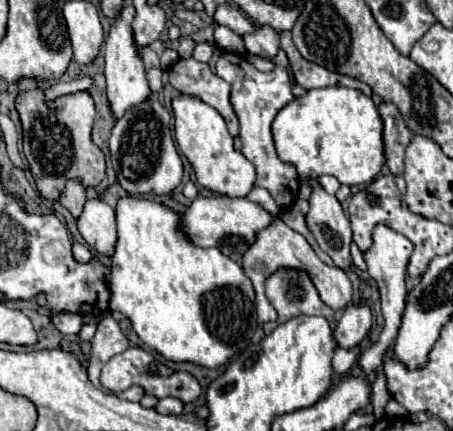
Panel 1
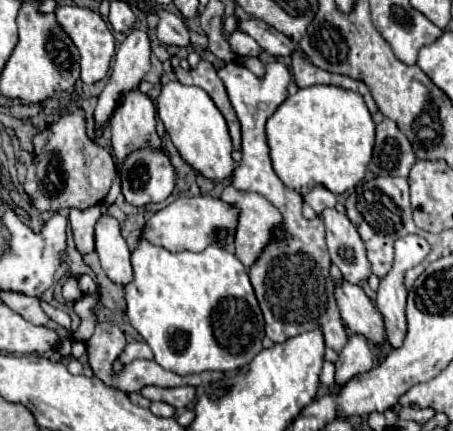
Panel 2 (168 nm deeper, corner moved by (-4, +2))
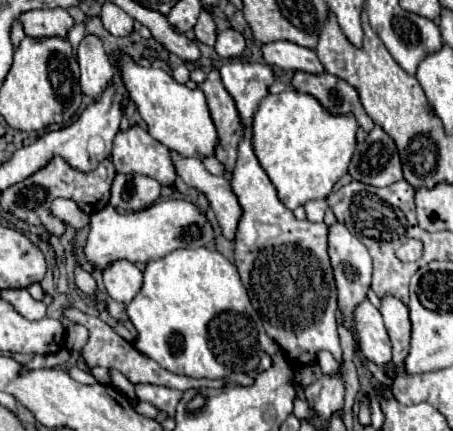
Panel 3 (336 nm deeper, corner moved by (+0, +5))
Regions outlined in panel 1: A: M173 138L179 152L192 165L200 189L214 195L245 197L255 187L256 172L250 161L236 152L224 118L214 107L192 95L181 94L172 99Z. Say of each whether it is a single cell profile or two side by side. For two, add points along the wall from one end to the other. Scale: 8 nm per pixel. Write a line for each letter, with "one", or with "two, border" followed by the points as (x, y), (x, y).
A: one

